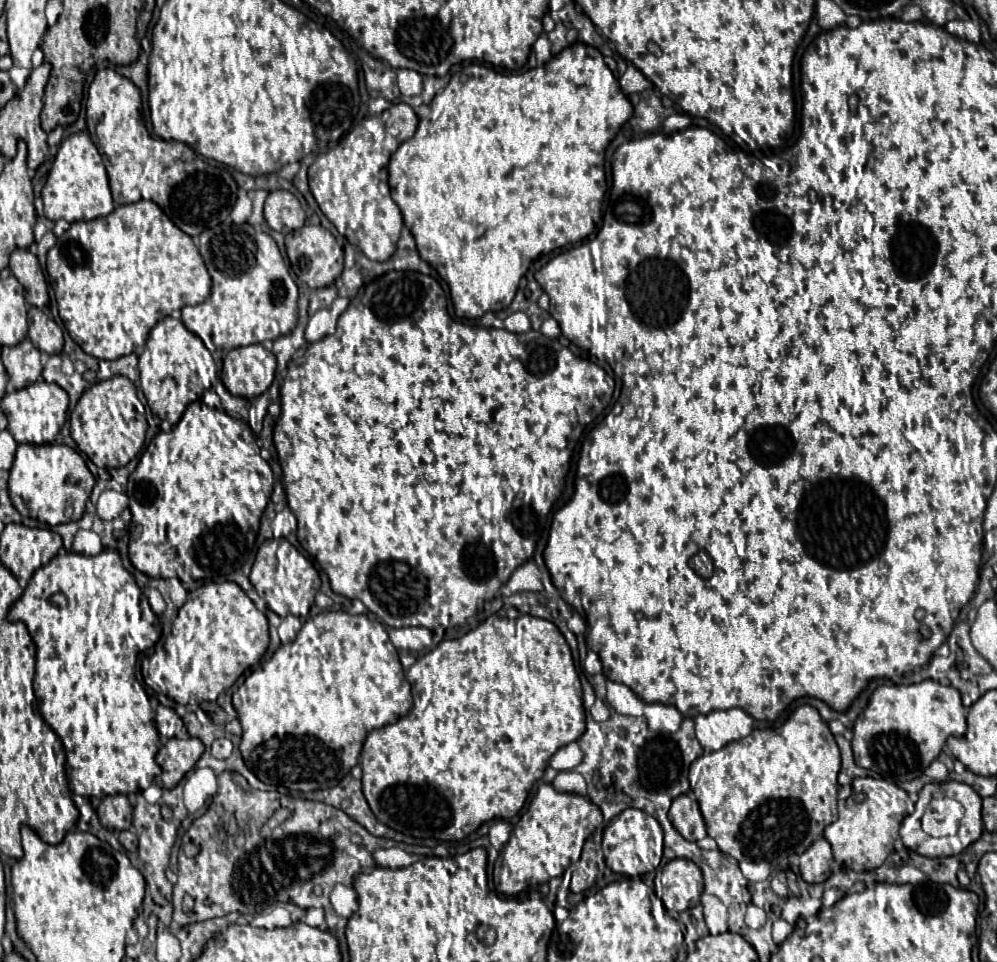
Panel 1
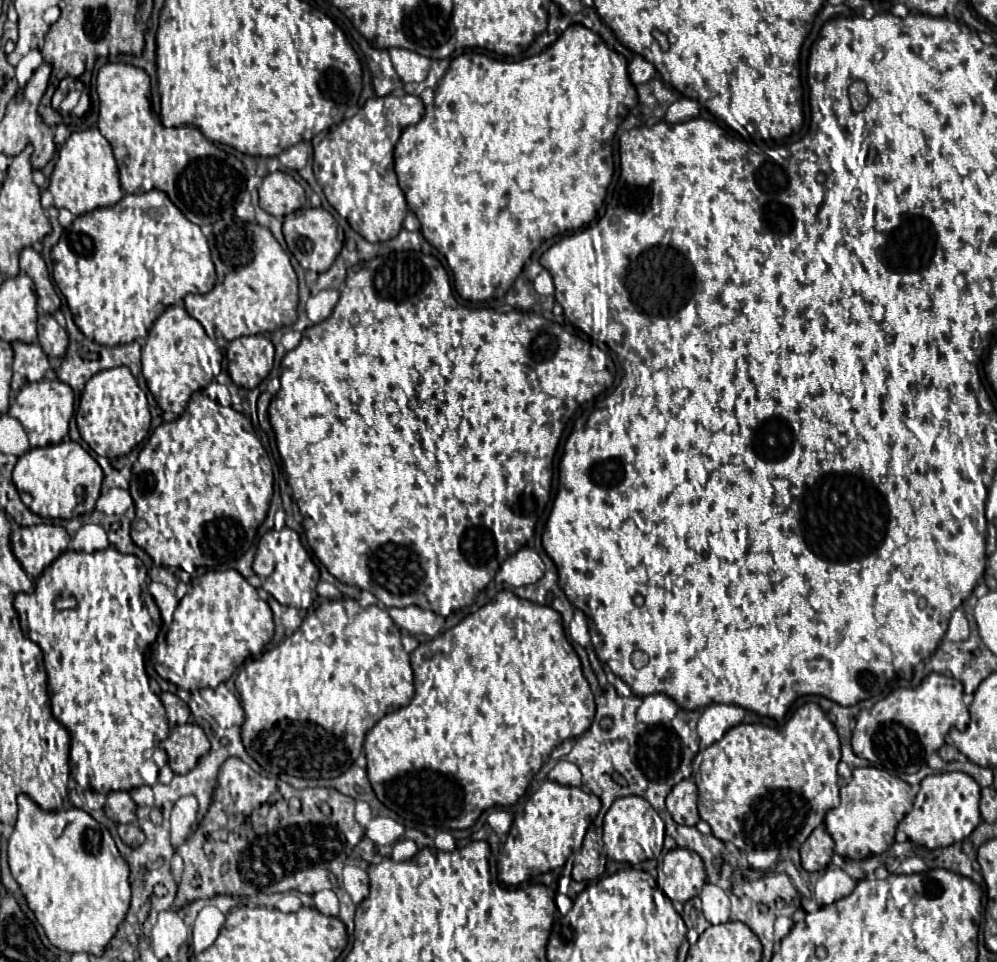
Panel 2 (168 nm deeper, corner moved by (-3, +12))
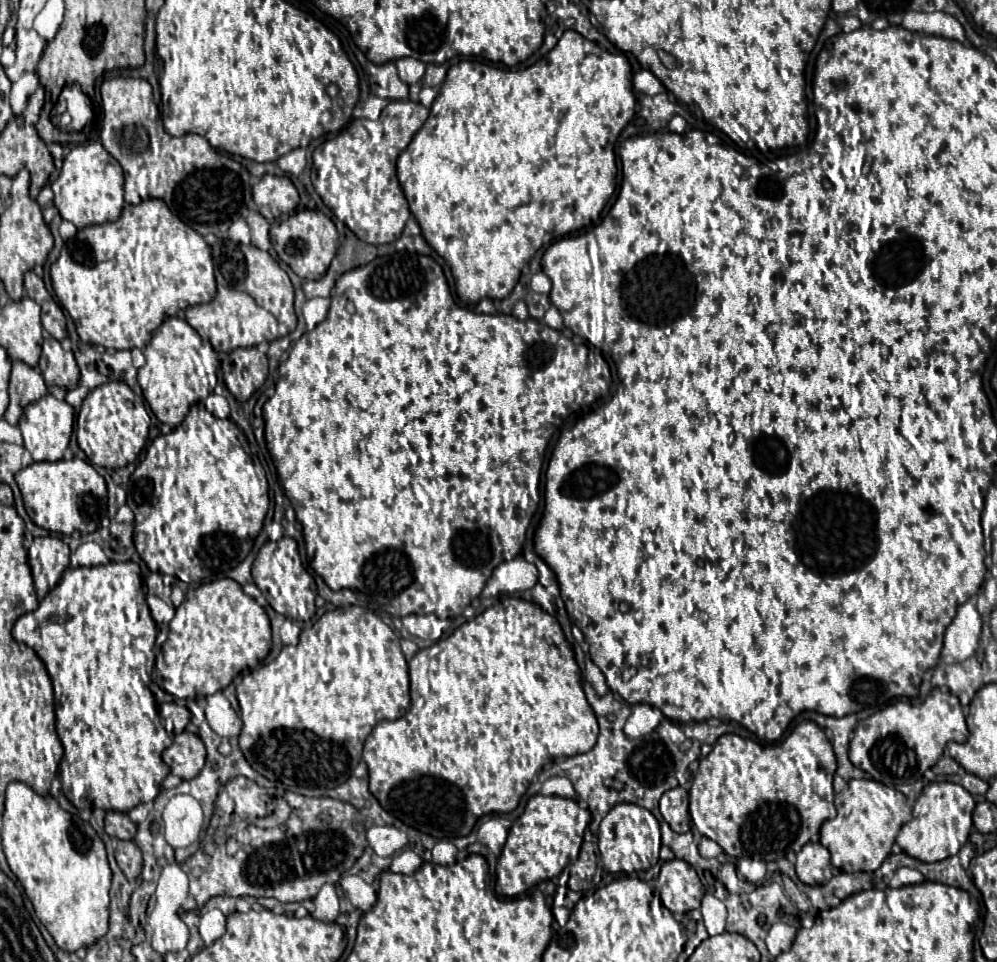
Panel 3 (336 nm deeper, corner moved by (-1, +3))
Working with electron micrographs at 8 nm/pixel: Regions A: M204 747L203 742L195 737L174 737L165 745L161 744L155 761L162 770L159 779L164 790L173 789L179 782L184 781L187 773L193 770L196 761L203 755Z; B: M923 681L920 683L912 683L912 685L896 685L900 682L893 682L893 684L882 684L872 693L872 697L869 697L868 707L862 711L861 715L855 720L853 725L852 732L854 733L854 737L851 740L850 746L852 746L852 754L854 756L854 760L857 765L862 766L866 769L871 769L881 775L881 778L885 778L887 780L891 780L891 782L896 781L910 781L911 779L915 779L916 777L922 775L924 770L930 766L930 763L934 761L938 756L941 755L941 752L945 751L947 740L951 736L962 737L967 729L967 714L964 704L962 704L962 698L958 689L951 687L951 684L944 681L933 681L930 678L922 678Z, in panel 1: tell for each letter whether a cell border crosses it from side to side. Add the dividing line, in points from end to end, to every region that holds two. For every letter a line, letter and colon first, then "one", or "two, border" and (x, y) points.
A: one
B: one

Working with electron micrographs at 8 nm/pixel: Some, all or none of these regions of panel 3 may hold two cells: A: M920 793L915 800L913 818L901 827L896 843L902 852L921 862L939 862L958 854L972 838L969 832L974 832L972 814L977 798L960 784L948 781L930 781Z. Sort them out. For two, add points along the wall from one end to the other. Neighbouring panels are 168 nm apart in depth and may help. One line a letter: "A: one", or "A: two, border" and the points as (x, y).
A: one

